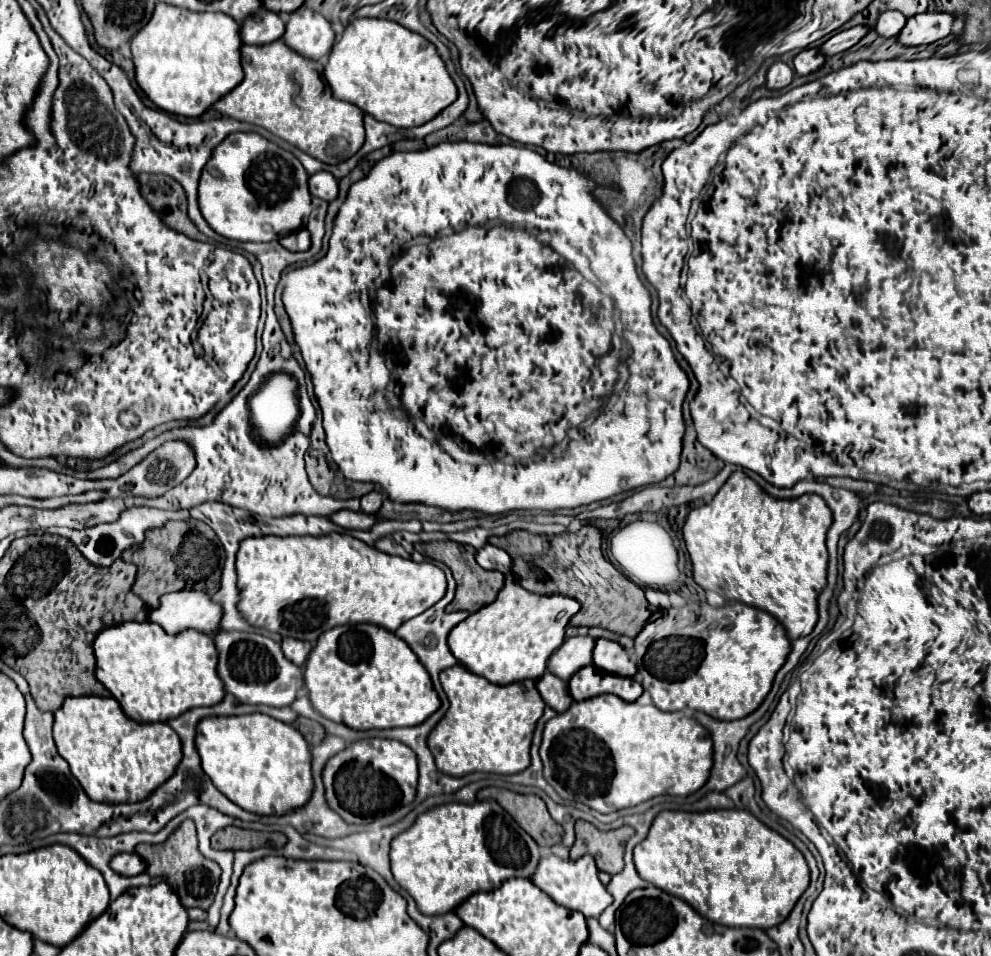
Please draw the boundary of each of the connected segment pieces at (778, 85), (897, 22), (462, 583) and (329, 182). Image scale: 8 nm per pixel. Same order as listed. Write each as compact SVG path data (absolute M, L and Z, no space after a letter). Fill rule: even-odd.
M775 62L769 70L767 70L767 82L765 88L769 90L781 90L785 86L789 86L793 80L793 68L789 68L783 62Z
M889 10L889 12L883 12L883 14L879 16L875 30L877 30L879 36L891 38L891 36L897 36L897 34L901 32L901 28L905 26L905 20L907 20L907 18L905 18L901 12Z
M429 542L429 544L419 544L417 550L421 550L425 556L437 560L437 562L443 562L451 568L453 576L455 576L455 582L457 582L457 592L455 592L455 600L445 608L447 612L457 612L457 610L467 610L467 612L477 612L479 608L491 604L499 590L503 588L503 574L501 572L487 572L483 570L477 560L475 560L475 554L477 550L473 546L461 546L457 542Z
M235 132L215 146L197 188L199 210L207 224L219 236L239 242L271 242L303 228L311 214L311 196L325 202L335 200L337 180L331 172L309 176L291 152L257 132Z

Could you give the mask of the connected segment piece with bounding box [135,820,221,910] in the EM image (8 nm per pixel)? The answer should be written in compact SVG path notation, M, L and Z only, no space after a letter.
M185 820L163 844L153 846L153 844L139 844L135 848L135 854L141 856L147 862L147 874L149 876L163 876L167 878L167 882L171 884L171 888L175 890L175 894L179 896L181 904L185 908L203 908L207 910L215 898L217 892L217 884L219 884L219 874L221 868L213 862L207 860L199 848L197 848L197 834L195 834L195 824L193 820Z

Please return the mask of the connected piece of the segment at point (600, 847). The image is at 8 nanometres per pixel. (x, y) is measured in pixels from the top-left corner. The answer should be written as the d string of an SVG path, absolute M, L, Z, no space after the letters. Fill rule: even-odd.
M579 820L575 824L575 834L577 840L571 848L571 860L591 854L601 872L617 874L623 870L625 844L635 834L635 830L631 826L621 826L617 830L601 832L593 824Z

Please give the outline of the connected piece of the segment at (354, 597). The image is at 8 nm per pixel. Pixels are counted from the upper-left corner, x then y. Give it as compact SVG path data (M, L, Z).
M327 534L327 536L261 536L247 538L241 542L237 552L237 588L241 594L239 612L243 618L259 628L311 644L329 628L343 624L379 624L395 632L403 622L419 616L435 602L445 596L445 574L429 564L417 564L401 556L379 552L377 548L349 536L349 534Z

